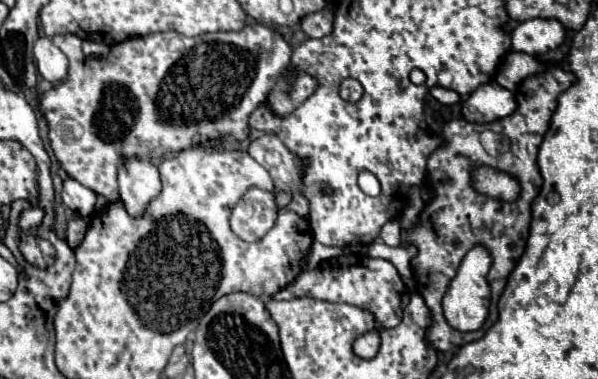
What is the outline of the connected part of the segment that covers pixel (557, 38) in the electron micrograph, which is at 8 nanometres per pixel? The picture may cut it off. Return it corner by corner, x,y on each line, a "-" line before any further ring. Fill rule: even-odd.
529,19
515,27
511,33
513,51
525,51
529,55
543,55
557,49
563,43
565,27
559,21

